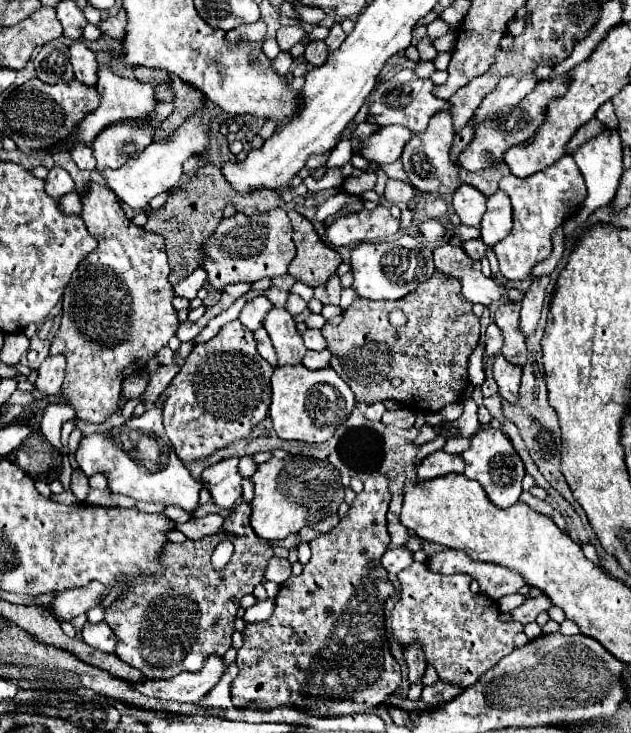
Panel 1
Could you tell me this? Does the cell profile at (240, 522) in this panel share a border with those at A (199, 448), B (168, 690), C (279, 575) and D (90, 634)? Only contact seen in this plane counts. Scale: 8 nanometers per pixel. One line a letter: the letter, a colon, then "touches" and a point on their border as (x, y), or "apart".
A: apart
B: touches (166, 677)
C: touches (266, 567)
D: touches (113, 633)

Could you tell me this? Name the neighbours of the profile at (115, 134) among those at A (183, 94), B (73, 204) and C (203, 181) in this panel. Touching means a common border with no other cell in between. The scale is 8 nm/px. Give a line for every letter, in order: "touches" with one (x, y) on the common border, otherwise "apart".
A: touches (163, 120)
B: apart
C: apart

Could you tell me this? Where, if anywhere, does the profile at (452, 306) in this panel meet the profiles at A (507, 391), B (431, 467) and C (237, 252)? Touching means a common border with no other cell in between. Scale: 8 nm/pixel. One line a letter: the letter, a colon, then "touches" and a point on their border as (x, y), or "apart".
A: apart
B: apart
C: apart

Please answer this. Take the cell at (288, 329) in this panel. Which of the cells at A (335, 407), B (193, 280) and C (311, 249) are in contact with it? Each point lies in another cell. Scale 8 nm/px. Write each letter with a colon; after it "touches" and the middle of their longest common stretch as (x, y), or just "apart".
A: touches (290, 364)
B: apart
C: apart

